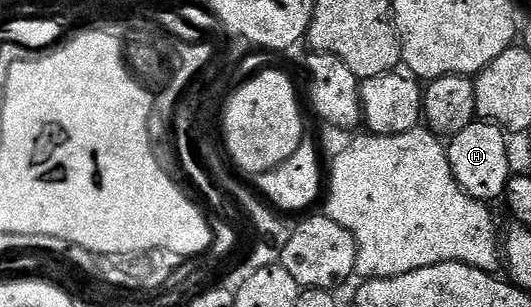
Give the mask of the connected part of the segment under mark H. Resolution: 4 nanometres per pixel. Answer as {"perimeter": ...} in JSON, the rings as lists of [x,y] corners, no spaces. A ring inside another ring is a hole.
{"perimeter":[[[475,120],[459,135],[451,138],[447,145],[451,171],[459,183],[459,187],[476,201],[494,203],[506,196],[511,170],[509,170],[509,141],[506,130],[500,125],[492,125],[489,121]]]}

